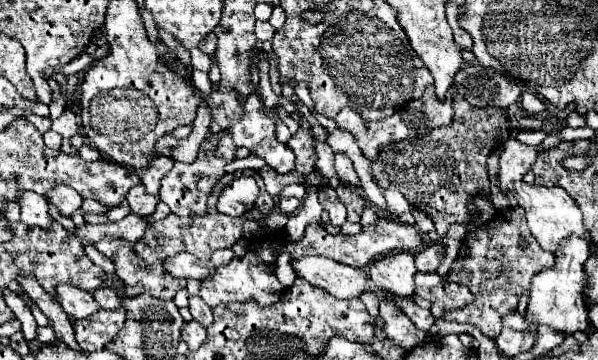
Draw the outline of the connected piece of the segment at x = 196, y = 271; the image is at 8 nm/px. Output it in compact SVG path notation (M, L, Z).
M179 252L163 260L163 268L175 278L197 278L203 280L215 272L215 266L207 260L199 260L191 256L191 252Z

